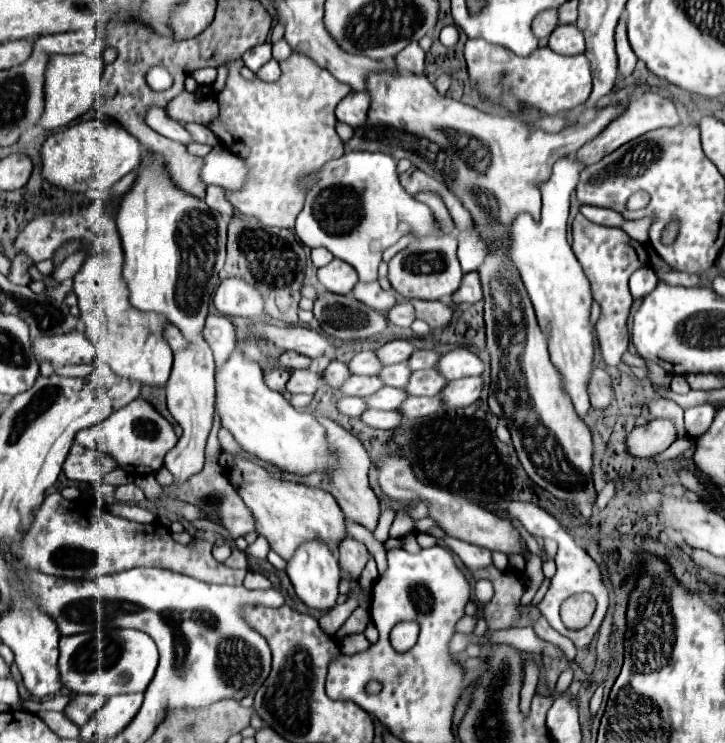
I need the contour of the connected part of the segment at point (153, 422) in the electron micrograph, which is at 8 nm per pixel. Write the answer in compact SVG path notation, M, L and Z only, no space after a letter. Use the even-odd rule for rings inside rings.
M142 397L134 399L132 403L116 411L112 417L104 419L104 423L98 423L96 427L88 427L76 435L76 443L112 455L120 463L120 469L124 469L128 475L135 476L156 473L164 463L164 455L176 445L176 441L178 437L172 429L172 423L168 423Z

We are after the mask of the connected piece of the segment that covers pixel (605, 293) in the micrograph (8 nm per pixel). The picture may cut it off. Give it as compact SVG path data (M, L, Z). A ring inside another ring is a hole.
M580 213L574 217L572 223L572 251L580 261L586 277L590 279L592 295L602 309L600 321L596 323L596 335L602 349L602 357L608 365L618 365L630 342L627 321L632 307L632 295L628 291L628 277L636 269L650 263L648 251L642 243L630 239L620 227L602 227L590 223Z

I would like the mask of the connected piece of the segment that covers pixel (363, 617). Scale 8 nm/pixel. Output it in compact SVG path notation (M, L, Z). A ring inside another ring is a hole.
M358 607L350 617L348 621L340 627L340 635L350 635L350 633L362 633L368 625L368 611Z

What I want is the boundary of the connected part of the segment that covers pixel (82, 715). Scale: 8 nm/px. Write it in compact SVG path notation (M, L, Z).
M78 693L78 695L74 695L70 699L70 703L64 707L62 713L70 721L74 721L78 727L82 727L90 719L90 715L94 711L98 711L104 703L106 703L106 697L100 697L100 695L80 695Z

